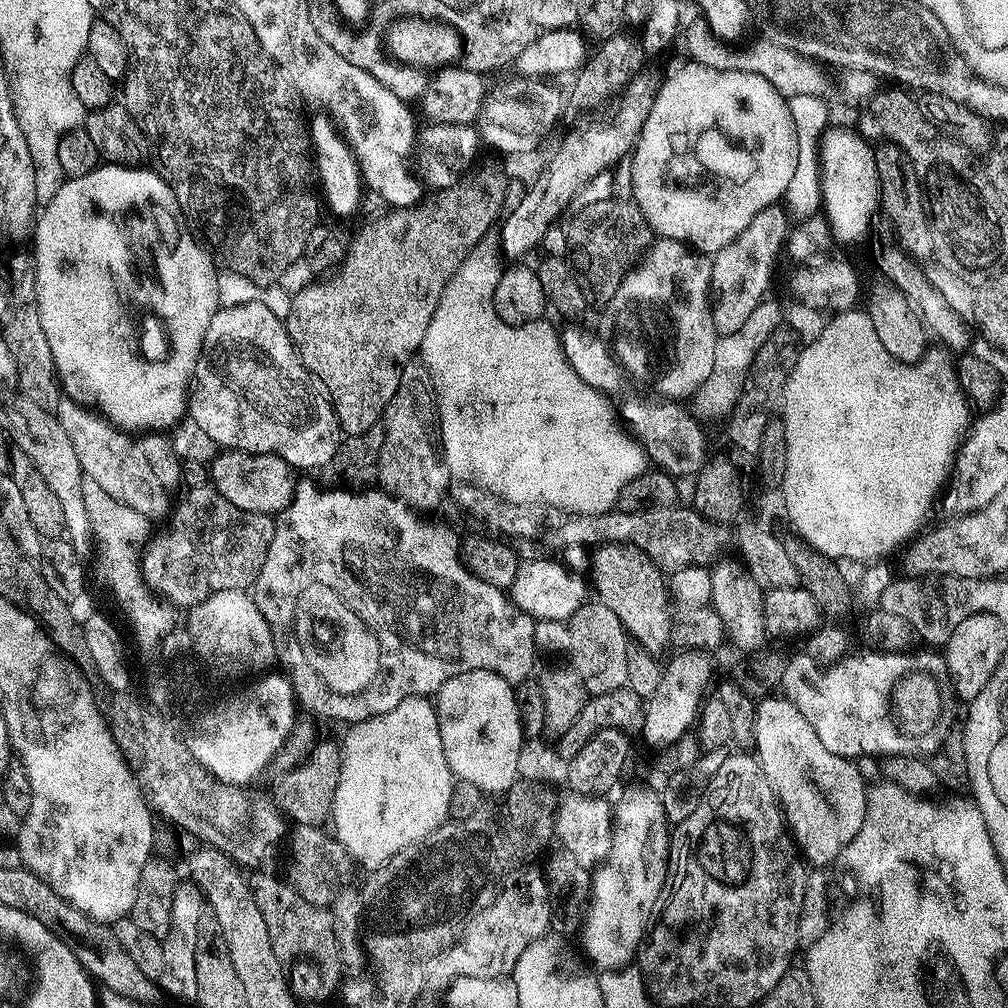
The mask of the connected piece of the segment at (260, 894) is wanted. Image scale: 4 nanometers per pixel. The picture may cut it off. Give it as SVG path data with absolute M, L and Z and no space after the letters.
M256 870L248 876L248 885L254 894L254 902L258 902L258 910L262 910L262 918L266 918L266 930L270 930L270 946L274 946L274 954L278 954L281 964L290 973L290 987L293 995L301 1001L324 1000L327 996L336 996L341 987L341 941L335 936L334 916L327 908L310 906L306 898L299 896L291 883L271 876L268 870Z

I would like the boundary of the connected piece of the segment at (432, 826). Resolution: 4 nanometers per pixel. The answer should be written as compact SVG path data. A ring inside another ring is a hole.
M411 696L406 698L406 702L398 702L398 706L394 706L394 710L353 724L345 732L348 733L345 734L344 740L342 739L342 747L340 749L342 774L338 778L338 790L334 790L334 806L332 807L330 824L334 829L336 839L348 851L348 855L352 857L353 861L359 867L361 864L362 867L368 868L367 870L375 870L386 866L386 862L390 862L394 858L394 854L398 854L406 846L422 842L422 838L426 838L434 830L438 830L442 824L448 823L450 819L448 815L450 810L450 794L452 793L454 777L450 766L446 762L446 750L442 750L442 734L438 730L436 706L429 697Z

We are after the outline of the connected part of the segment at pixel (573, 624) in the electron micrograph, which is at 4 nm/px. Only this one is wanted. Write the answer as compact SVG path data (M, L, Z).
M586 602L567 620L570 630L570 646L567 655L572 656L570 667L582 678L582 686L589 697L608 694L623 689L627 682L626 660L630 645L628 632L618 622L618 614L599 602Z

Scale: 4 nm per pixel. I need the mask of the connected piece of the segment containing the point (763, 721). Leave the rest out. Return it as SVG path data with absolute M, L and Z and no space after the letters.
M776 694L757 703L752 738L754 755L762 766L762 774L766 774L766 782L770 782L770 790L776 796L797 849L802 850L803 859L812 866L824 866L820 864L828 864L831 860L839 861L844 847L852 841L854 834L858 834L858 830L862 830L868 805L866 783L859 776L855 763L847 756L830 754L830 750L822 746L818 734L814 734L814 726L798 714L798 706Z

